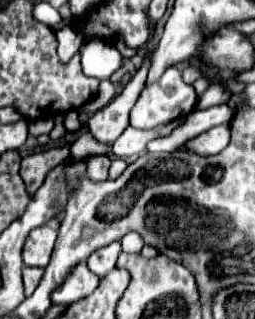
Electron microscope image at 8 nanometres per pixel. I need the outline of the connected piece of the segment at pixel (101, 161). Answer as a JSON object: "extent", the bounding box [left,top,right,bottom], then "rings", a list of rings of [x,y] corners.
{"extent":[87,154,111,182],"rings":[[[105,154],[87,156],[87,178],[95,180],[95,182],[107,180],[109,164],[111,164],[111,160],[109,160],[109,156],[105,156]]]}

